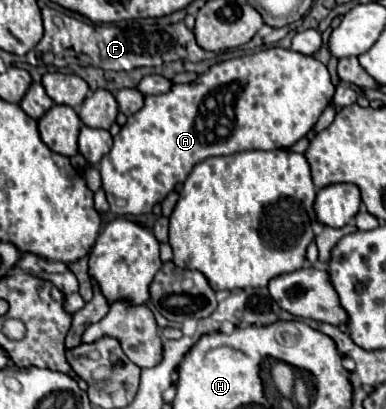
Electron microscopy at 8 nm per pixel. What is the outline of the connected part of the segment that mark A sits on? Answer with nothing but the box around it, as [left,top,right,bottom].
[100,48,334,216]

